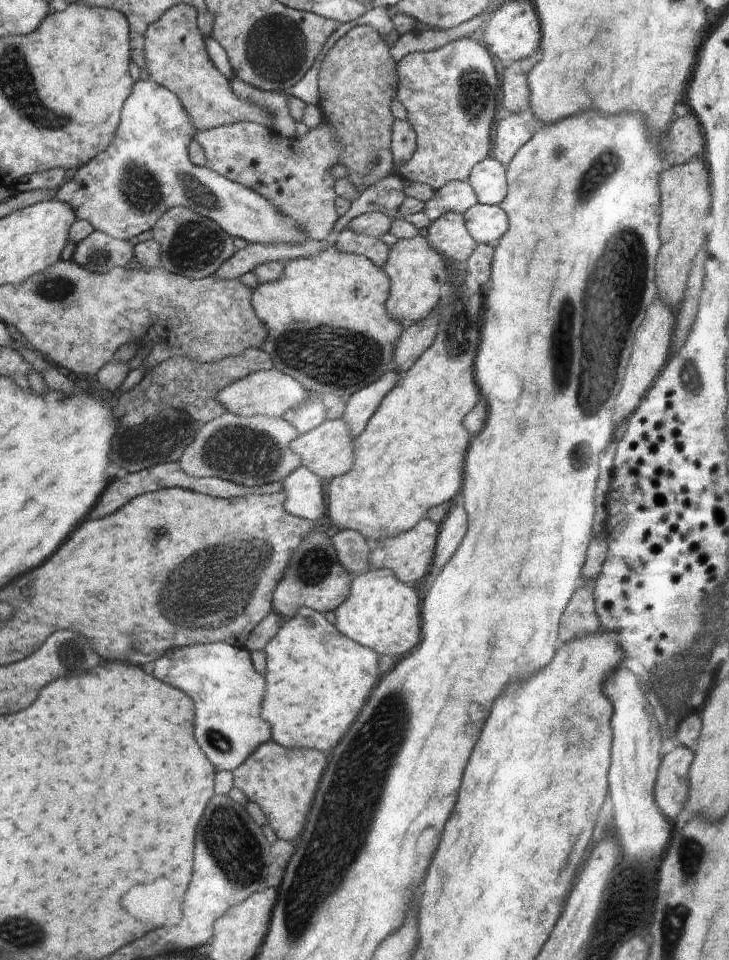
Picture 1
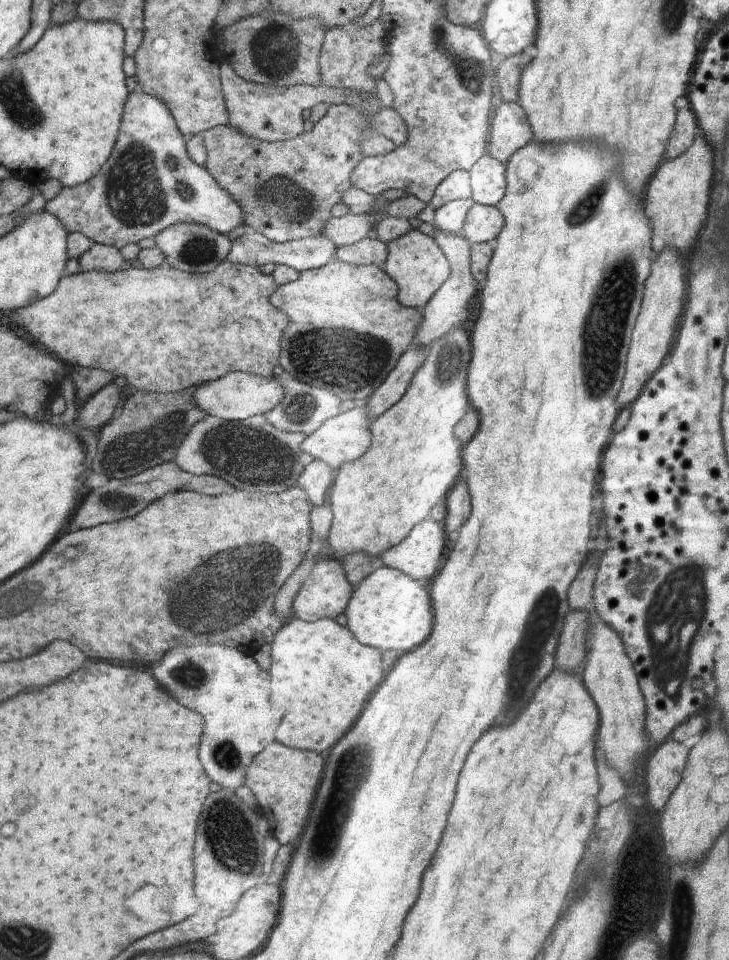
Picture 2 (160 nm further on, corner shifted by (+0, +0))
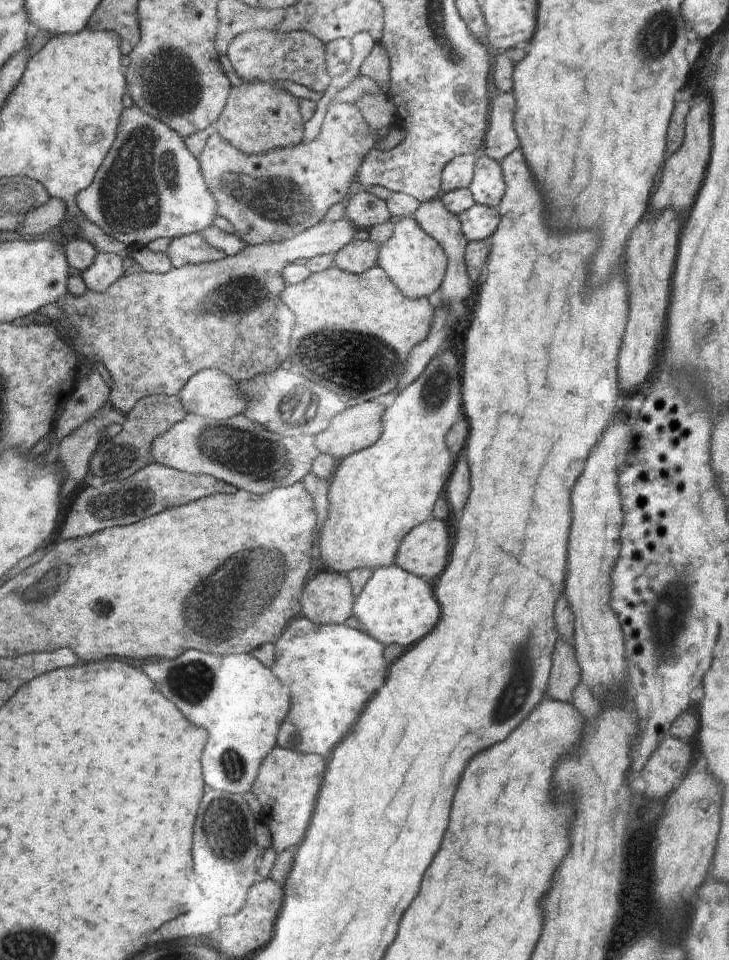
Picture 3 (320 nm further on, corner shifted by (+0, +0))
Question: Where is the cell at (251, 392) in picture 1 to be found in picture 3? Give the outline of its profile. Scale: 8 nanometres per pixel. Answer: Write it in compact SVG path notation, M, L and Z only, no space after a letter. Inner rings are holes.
M202 369L188 380L177 397L187 413L226 420L242 414L247 407L238 385L229 373Z

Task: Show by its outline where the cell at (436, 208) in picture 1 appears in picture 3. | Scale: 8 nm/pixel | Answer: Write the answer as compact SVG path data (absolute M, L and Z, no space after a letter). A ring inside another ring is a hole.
M473 154L454 157L441 172L441 190L447 192L468 187L473 180L477 157Z

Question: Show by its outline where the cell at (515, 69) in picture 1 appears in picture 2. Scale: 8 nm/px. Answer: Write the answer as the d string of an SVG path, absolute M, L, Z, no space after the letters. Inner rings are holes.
M526 48L526 52L506 57L498 67L498 84L501 101L515 102L518 100L518 82L522 70L534 58L534 50Z

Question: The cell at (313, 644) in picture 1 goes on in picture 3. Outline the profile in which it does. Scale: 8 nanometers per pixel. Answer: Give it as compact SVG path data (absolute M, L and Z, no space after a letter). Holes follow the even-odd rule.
M298 617L277 640L276 660L272 664L278 678L294 692L294 712L290 712L290 720L286 720L286 728L282 728L282 736L278 736L278 746L292 748L296 752L314 752L320 756L332 756L334 748L340 744L344 736L354 730L354 724L360 712L366 710L370 700L378 694L380 686L386 684L390 664L384 658L386 644L377 641L368 633L346 625L321 625L309 618Z

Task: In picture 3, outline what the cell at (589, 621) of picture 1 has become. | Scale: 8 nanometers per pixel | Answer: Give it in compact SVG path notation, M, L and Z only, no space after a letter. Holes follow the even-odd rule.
M568 641L557 642L556 654L550 671L547 696L550 699L573 704L572 692L581 682L581 668L575 657L575 648Z

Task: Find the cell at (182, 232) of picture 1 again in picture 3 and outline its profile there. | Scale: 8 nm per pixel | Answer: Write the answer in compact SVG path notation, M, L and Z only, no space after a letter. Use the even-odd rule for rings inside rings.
M199 233L171 239L171 245L165 253L174 267L184 266L188 263L212 263L227 256L221 249L209 245Z

